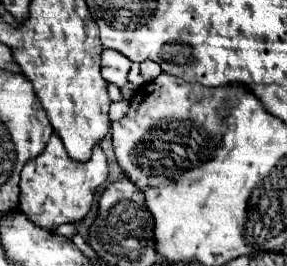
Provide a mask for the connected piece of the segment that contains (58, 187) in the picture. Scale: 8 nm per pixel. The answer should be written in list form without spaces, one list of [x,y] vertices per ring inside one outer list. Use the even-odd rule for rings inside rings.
[[[53,134],[41,156],[29,160],[21,172],[19,208],[45,230],[51,230],[57,224],[67,222],[75,224],[87,216],[95,192],[105,180],[107,180],[107,158],[99,144],[93,148],[93,156],[87,162],[77,162],[69,158],[63,142],[59,140],[57,134]]]

